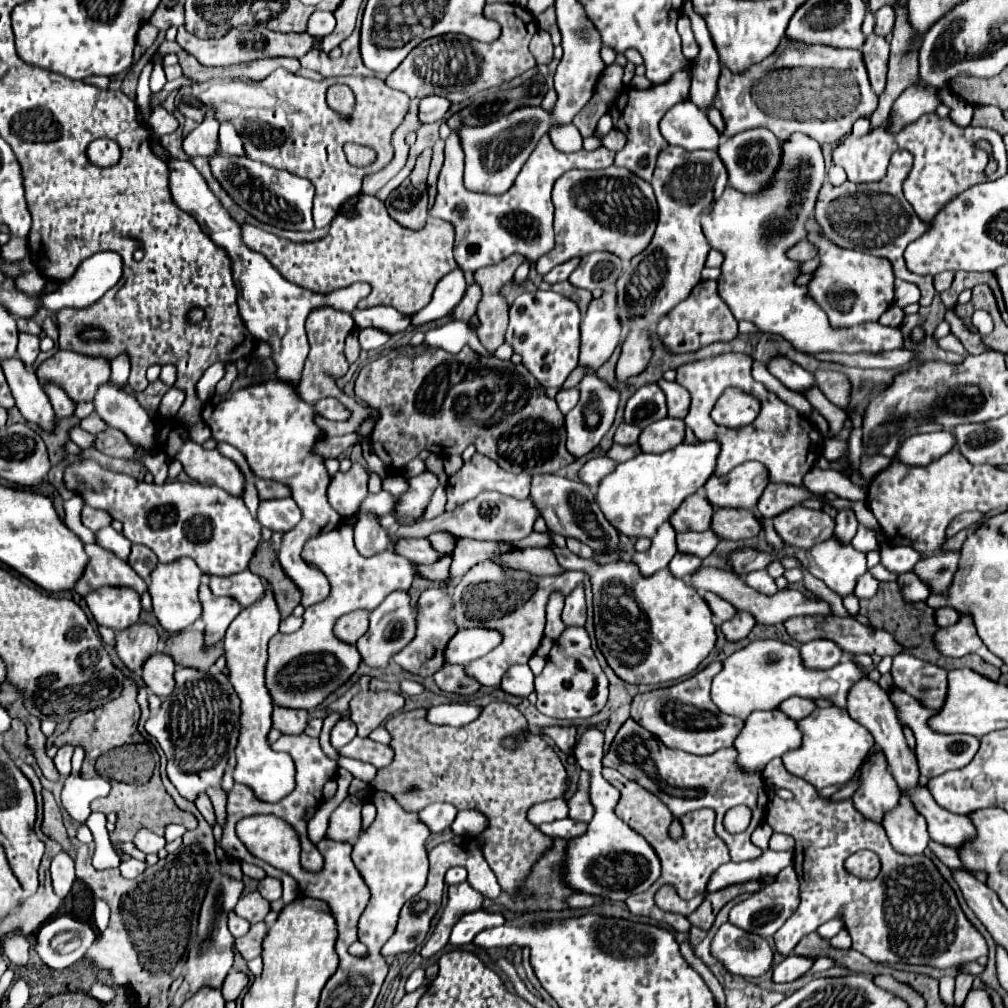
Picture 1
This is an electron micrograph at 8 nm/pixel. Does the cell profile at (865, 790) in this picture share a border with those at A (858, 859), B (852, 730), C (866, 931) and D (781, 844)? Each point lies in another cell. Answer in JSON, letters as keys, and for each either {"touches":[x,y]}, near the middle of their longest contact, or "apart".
{"A":"apart","B":{"touches":[865,757]},"C":{"touches":[862,814]},"D":"apart"}

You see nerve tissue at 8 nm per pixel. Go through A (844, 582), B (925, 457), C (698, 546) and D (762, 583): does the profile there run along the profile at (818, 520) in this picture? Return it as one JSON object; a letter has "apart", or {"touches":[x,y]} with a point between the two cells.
{"A":{"touches":[808,548]},"B":"apart","C":"apart","D":"apart"}

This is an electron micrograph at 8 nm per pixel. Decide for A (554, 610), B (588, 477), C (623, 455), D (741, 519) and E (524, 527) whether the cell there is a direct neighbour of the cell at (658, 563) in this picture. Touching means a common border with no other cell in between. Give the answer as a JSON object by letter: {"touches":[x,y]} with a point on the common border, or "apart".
{"A":"apart","B":"apart","C":"apart","D":"apart","E":"apart"}

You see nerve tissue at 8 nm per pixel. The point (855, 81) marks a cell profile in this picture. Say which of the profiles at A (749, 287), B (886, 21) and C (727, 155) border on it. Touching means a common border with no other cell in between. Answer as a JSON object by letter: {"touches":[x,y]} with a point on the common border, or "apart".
{"A":{"touches":[803,134]},"B":"apart","C":{"touches":[754,128]}}

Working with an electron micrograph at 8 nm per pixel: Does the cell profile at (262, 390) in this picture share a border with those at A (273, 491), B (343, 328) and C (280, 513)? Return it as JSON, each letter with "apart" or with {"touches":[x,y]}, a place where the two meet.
{"A":{"touches":[277,481]},"B":{"touches":[327,417]},"C":{"touches":[300,514]}}

